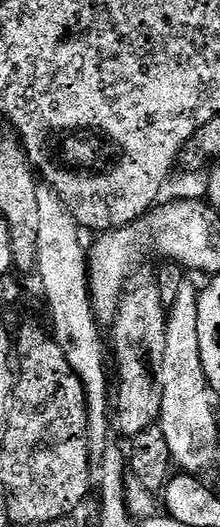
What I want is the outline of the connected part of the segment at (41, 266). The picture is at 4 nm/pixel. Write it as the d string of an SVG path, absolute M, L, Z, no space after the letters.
M41 185L38 189L38 200L40 208L40 224L37 238L38 259L35 268L51 309L51 323L53 330L51 336L61 351L64 351L69 365L75 374L82 381L86 393L86 411L89 415L87 428L87 438L89 439L89 451L94 462L99 462L104 457L104 453L111 444L109 431L113 425L109 423L109 417L113 415L113 407L109 405L109 379L105 371L105 349L99 330L101 330L98 319L95 318L91 296L89 294L88 275L88 252L86 244L83 245L81 239L82 230L69 209L69 206L60 198L53 187Z

